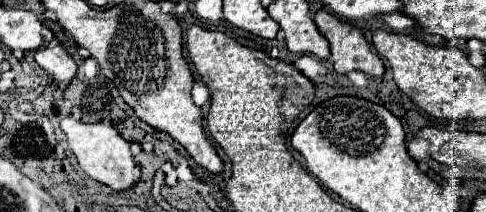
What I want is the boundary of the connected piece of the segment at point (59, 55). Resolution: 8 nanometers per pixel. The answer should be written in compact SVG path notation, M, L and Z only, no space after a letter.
M62 44L40 48L40 50L36 50L34 58L36 58L38 66L44 68L48 74L52 74L56 80L72 80L76 74L76 62L64 50Z

